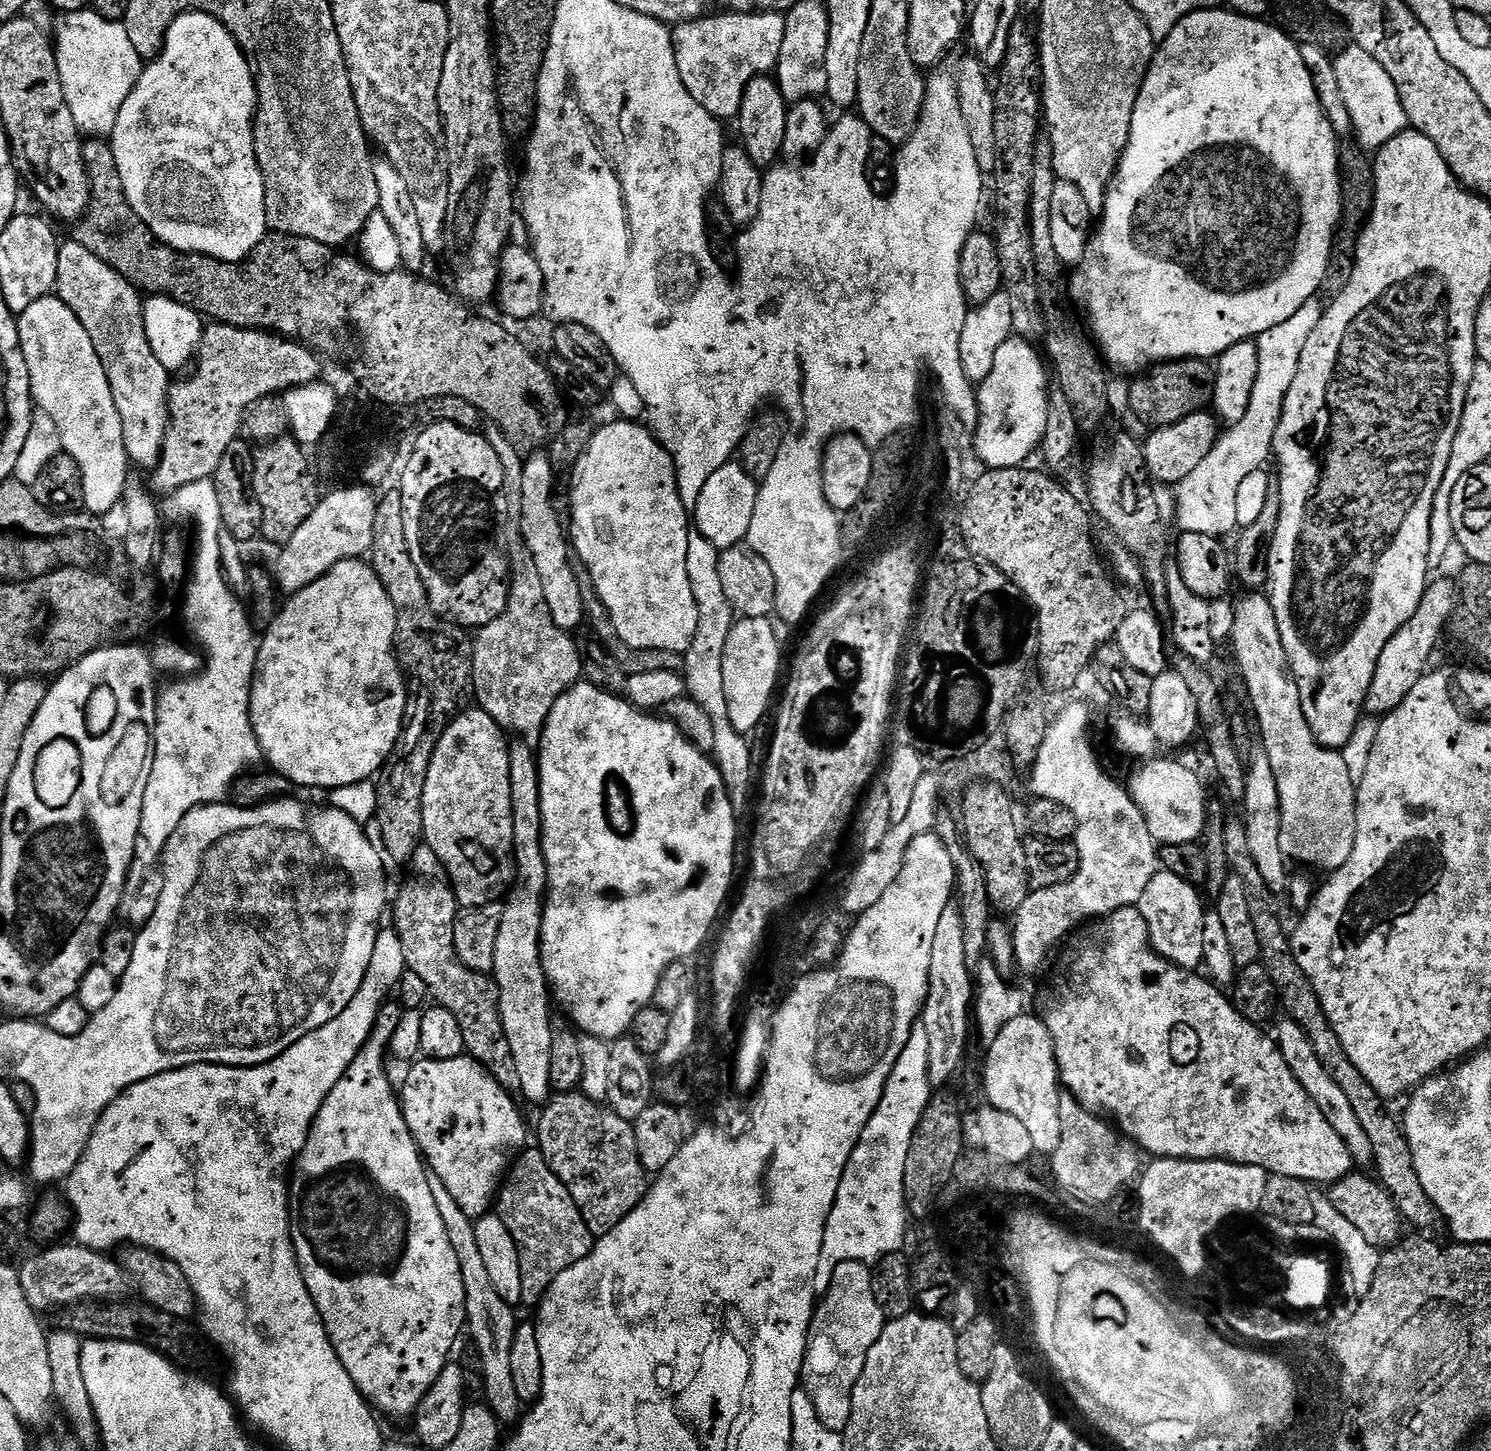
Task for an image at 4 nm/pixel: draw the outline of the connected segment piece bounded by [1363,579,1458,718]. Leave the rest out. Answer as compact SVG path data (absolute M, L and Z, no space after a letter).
M1433 579L1424 589L1424 597L1418 610L1414 610L1410 622L1403 624L1398 634L1394 634L1394 638L1386 642L1386 650L1382 650L1378 658L1378 666L1370 682L1370 690L1364 699L1363 711L1367 715L1369 712L1370 715L1376 716L1375 718L1383 718L1398 706L1402 706L1406 694L1410 694L1410 690L1418 686L1418 682L1429 667L1428 659L1431 658L1432 651L1435 650L1436 643L1439 642L1440 635L1444 632L1444 627L1447 624L1449 627L1457 603L1458 588L1453 581L1451 584L1448 580Z

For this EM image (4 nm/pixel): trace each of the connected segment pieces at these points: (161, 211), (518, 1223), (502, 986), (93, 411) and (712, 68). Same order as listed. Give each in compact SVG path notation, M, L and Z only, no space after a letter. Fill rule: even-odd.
M183 12L168 27L168 33L164 36L164 49L145 67L136 88L126 98L121 113L118 114L117 125L110 135L114 162L118 166L118 174L122 174L124 196L130 202L134 214L138 214L138 218L146 222L146 226L160 243L177 248L179 252L197 252L203 256L212 256L216 260L238 261L246 259L264 241L264 237L269 235L270 229L266 218L266 186L262 170L258 166L258 158L254 154L256 106L254 69L230 29L221 20L205 12Z
M538 1150L521 1151L498 1193L498 1214L518 1246L522 1266L520 1304L539 1305L556 1276L592 1253L594 1237L586 1226L570 1190L556 1177ZM500 1204L500 1208L499 1208Z
M516 742L509 747L510 802L514 814L514 846L516 874L503 901L502 926L498 930L497 949L491 975L500 992L500 1017L510 1042L510 1054L518 1070L519 1095L532 1104L548 1103L554 1089L550 1078L552 1065L552 1016L548 1013L550 985L544 976L540 957L540 935L544 917L544 901L548 891L548 867L542 838L542 806L540 805L540 765L533 745Z
M55 294L43 296L41 300L34 302L34 306L19 313L18 327L20 348L26 358L35 407L54 418L61 449L74 457L78 466L82 466L84 508L92 514L104 514L100 512L108 512L115 504L117 507L121 503L130 461L124 445L122 418L118 414L118 406L114 406L114 394L110 390L106 370L102 370L98 350L94 350L94 342L90 342L90 334L86 334L86 326L78 322L74 310L70 310L70 306L66 306L66 302L62 302Z
M728 10L723 14L725 16L705 14L698 20L691 20L685 24L675 25L671 29L671 34L672 45L674 46L674 58L678 62L678 74L682 74L682 86L686 86L686 90L690 90L690 98L694 98L694 102L698 102L698 106L702 106L702 110L706 110L721 122L728 122L728 119L731 121L739 115L743 92L746 90L747 84L756 76L767 76L775 69L776 63L778 62L778 54L782 50L782 38L786 34L786 22L784 21L784 16L778 12L733 12Z

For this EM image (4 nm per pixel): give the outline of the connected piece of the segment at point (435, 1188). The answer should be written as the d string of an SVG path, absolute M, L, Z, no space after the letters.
M429 1175L430 1194L434 1194L434 1202L438 1202L438 1214L442 1214L442 1223L446 1225L446 1234L450 1234L450 1246L454 1246L454 1254L458 1254L458 1266L462 1270L462 1282L466 1290L464 1305L466 1306L466 1328L472 1331L472 1340L476 1343L476 1352L480 1355L480 1368L484 1371L484 1396L496 1419L505 1425L515 1425L522 1416L522 1401L514 1388L514 1379L510 1370L510 1352L514 1344L518 1325L513 1305L506 1303L494 1290L494 1282L490 1282L490 1273L478 1250L476 1225L473 1217L462 1214L458 1202L442 1186L442 1178Z

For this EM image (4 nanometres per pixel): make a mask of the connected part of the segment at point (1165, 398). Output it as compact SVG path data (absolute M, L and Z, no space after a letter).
M1189 358L1157 364L1147 374L1137 375L1133 380L1136 381L1128 388L1128 404L1142 423L1155 430L1174 426L1174 422L1182 422L1182 418L1190 414L1205 411L1212 402L1216 374L1207 359Z

